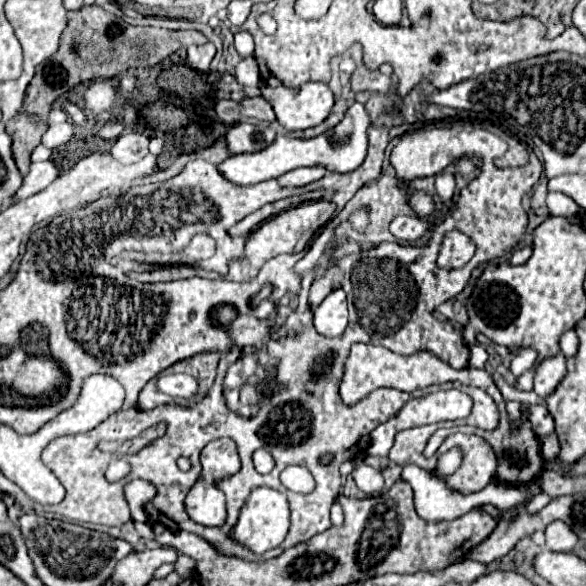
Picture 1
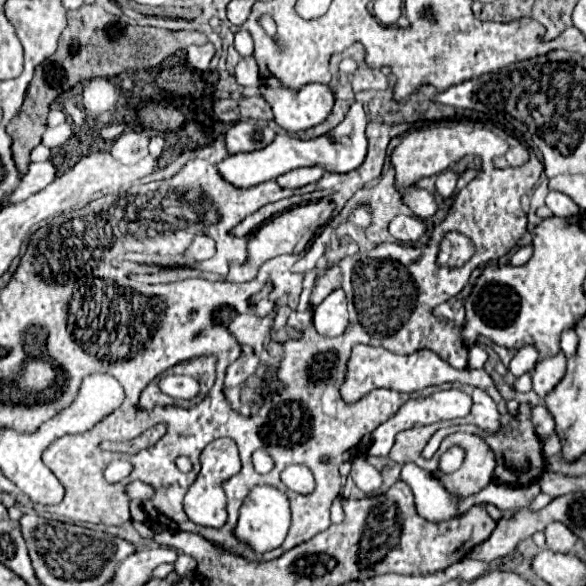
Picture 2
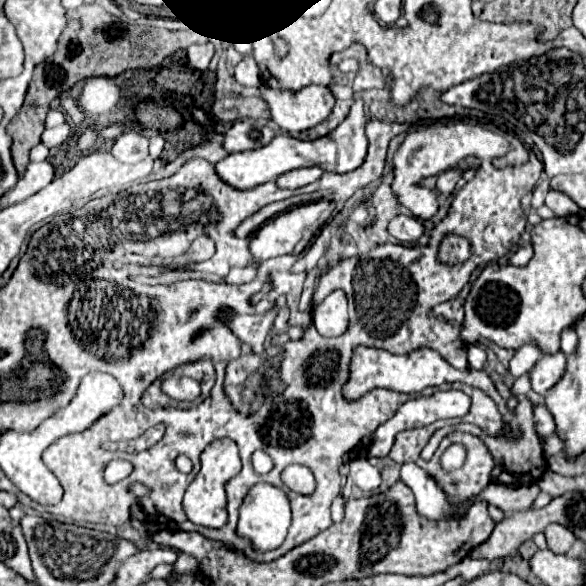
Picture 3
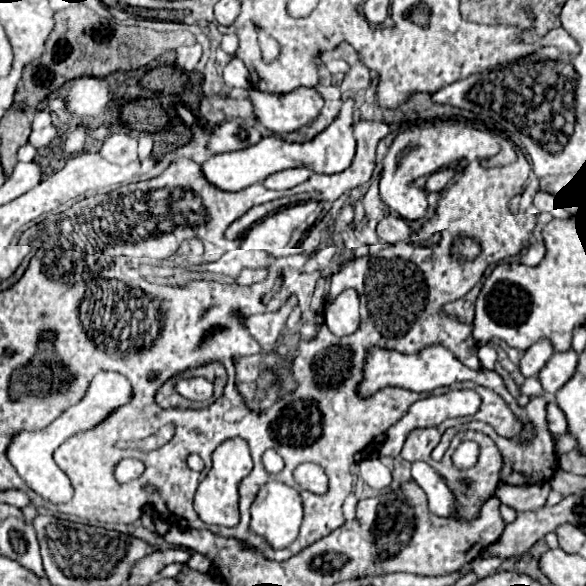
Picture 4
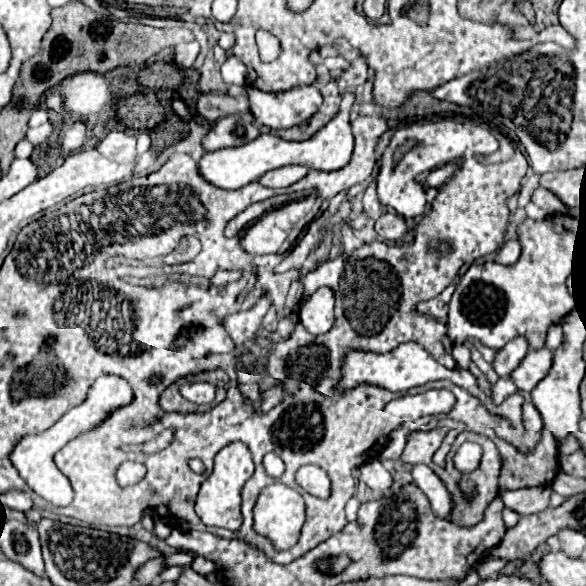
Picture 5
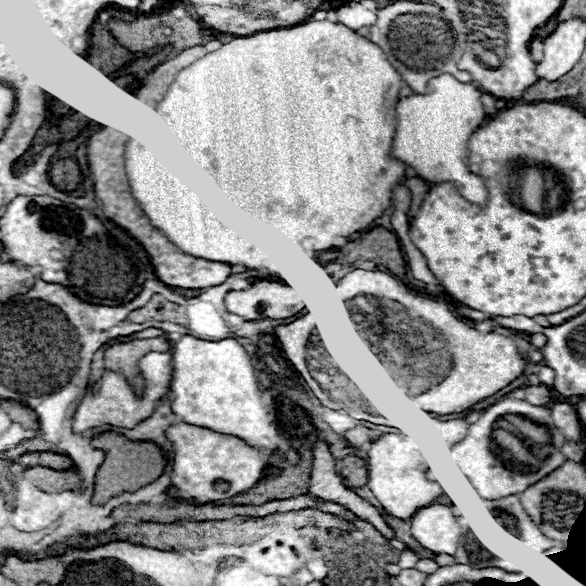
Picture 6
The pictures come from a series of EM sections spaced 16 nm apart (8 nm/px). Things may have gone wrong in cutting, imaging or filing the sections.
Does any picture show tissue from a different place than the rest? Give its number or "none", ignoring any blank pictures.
6

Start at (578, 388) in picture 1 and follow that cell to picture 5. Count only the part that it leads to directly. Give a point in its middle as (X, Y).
(557, 398)

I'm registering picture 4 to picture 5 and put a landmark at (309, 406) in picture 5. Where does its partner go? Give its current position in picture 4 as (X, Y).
(307, 403)

